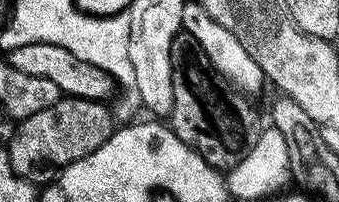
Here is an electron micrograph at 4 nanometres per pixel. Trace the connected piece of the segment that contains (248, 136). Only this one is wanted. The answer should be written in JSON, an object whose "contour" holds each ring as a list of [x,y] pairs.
{"contour":[[[184,32],[178,33],[171,42],[171,80],[174,84],[174,106],[171,113],[171,129],[183,140],[183,144],[191,147],[195,153],[201,154],[207,164],[215,169],[228,172],[237,167],[239,160],[247,156],[251,148],[255,148],[255,140],[263,129],[257,123],[257,110],[250,99],[232,86],[226,78],[207,60],[207,52],[199,48],[195,36]]]}

